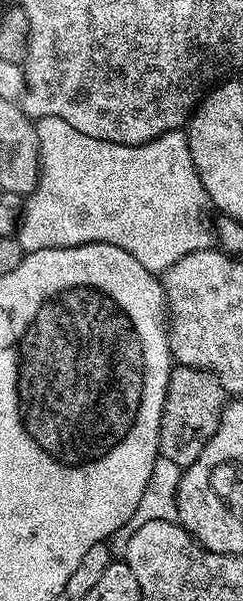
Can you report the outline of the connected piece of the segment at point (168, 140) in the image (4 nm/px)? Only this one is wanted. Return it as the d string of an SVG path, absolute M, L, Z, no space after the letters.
M55 117L37 118L36 128L38 130L38 168L40 176L33 193L25 198L21 224L16 232L20 247L26 253L35 253L45 249L76 247L88 243L108 243L128 251L128 255L132 255L132 259L136 259L136 263L144 266L149 273L158 275L168 267L172 267L172 263L184 259L184 255L192 255L196 251L215 248L216 217L212 212L208 191L204 191L204 183L200 183L200 175L196 175L196 163L192 163L192 151L188 147L188 139L182 129L174 129L171 133L160 135L143 145L117 145L111 141L92 139L92 135L84 135L84 131L76 131L76 127L64 123L64 119L56 119Z

